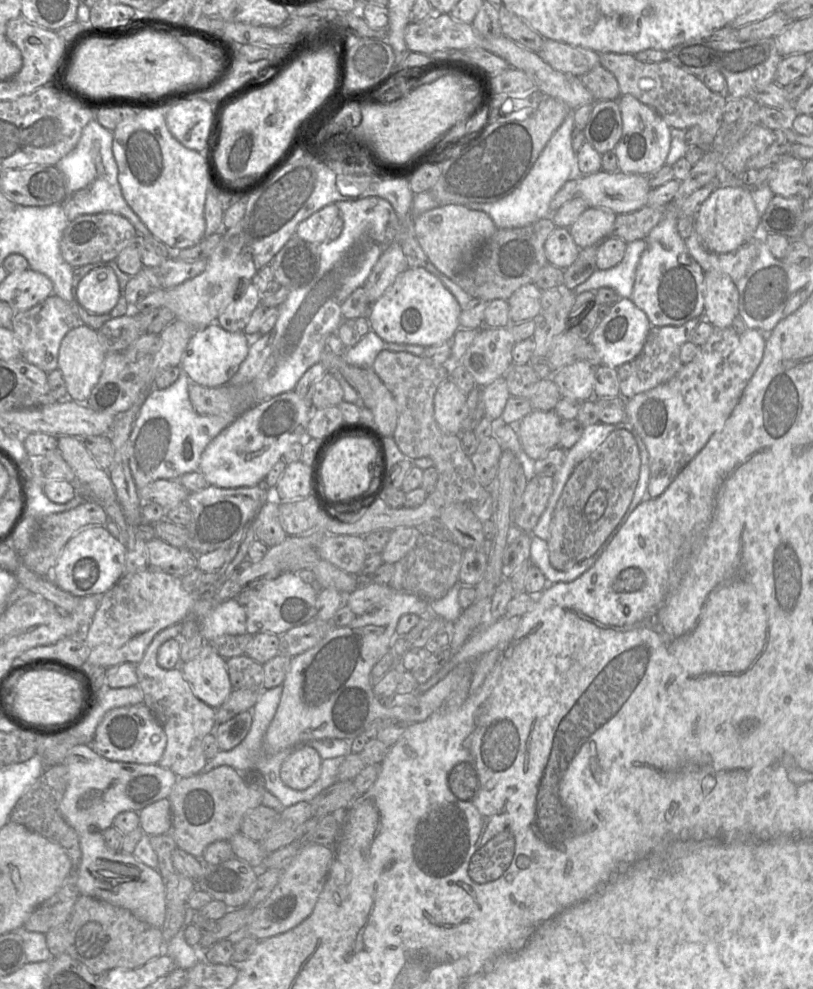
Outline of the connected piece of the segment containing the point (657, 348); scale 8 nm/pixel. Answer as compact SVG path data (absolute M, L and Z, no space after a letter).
M694 318L680 326L652 327L639 355L617 368L620 396L630 399L670 381L684 365L680 359L681 347L690 341L694 330L700 323L697 318Z

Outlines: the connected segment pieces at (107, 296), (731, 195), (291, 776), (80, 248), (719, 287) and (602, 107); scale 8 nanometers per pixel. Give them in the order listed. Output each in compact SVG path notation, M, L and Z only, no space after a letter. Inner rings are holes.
M101 266L88 273L78 284L74 301L91 314L108 314L120 298L118 278L109 266Z
M745 186L719 187L695 215L694 231L708 251L727 254L739 249L758 234L761 217L751 196L751 189Z
M303 744L294 747L294 751L281 765L280 777L285 785L294 790L305 790L316 782L321 774L322 758L312 747Z
M115 213L78 216L64 230L60 249L64 260L73 268L97 262L115 261L120 252L134 242L138 233L131 222Z
M705 272L705 316L715 328L728 328L739 315L739 292L728 276Z
M596 101L584 128L586 142L603 155L614 149L621 138L622 128L618 101Z

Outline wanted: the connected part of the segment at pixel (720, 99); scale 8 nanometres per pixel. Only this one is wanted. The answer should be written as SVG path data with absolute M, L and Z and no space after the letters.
M599 53L600 65L616 78L621 95L632 95L652 108L671 127L688 130L698 126L702 130L704 151L712 149L712 143L724 124L727 96L711 91L704 81L686 72L669 60L642 62L632 54Z

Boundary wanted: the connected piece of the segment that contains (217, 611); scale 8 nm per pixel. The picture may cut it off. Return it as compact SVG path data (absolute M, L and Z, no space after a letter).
M235 598L216 605L200 620L200 634L205 642L219 636L245 633L246 611Z

